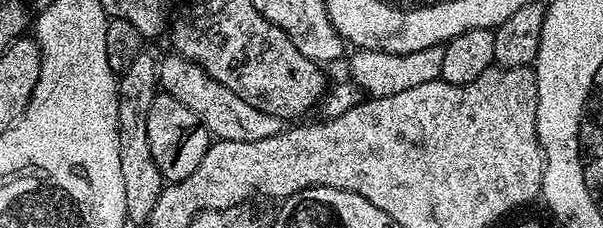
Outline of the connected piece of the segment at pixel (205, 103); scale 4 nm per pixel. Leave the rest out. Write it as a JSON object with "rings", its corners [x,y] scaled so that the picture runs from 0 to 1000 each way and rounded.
{"rings":[[[290,228],[280,241],[280,254],[267,250],[262,272],[264,390],[289,421],[299,456],[322,491],[350,601],[375,623],[433,623],[436,610],[453,605],[474,561],[473,522],[431,491],[418,456],[410,456],[408,439],[401,439],[371,373],[362,368],[325,272],[308,268]]]}

